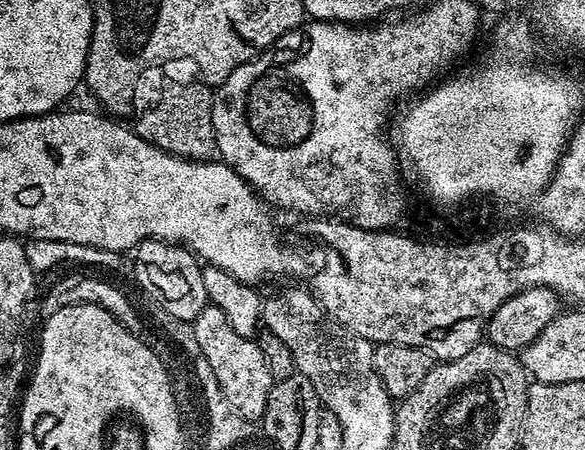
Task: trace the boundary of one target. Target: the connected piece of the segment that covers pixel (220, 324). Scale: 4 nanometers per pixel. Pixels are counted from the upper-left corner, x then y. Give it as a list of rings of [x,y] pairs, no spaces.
[[[206,304],[203,311],[191,323],[193,341],[197,344],[196,352],[207,359],[211,371],[215,371],[215,379],[219,379],[219,387],[223,387],[223,395],[239,415],[243,415],[251,423],[257,423],[265,416],[267,395],[271,391],[274,379],[267,367],[267,359],[263,355],[260,344],[252,337],[244,337],[227,323],[227,315],[219,311],[219,307]]]

